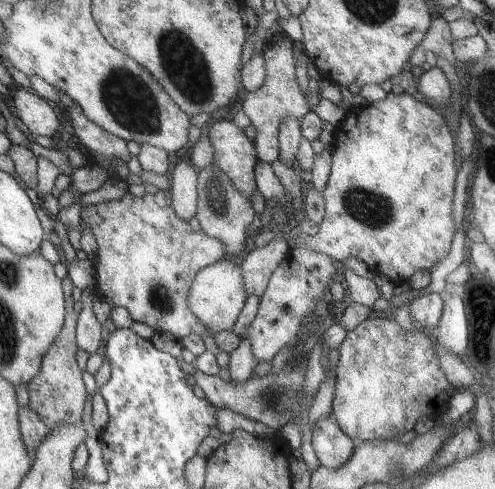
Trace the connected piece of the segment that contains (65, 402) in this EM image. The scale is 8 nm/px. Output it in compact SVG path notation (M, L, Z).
M67 275L62 280L62 286L64 286L64 294L66 294L66 322L64 322L61 332L44 354L40 373L35 378L32 378L32 381L28 384L30 393L29 410L34 411L50 429L54 429L60 423L81 426L83 422L82 414L84 406L86 406L87 392L82 378L83 371L78 367L76 361L76 354L79 349L77 346L77 321L79 315L74 310L72 291L75 286L70 276Z

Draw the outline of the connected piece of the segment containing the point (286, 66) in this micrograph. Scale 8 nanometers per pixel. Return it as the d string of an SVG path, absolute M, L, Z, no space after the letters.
M287 38L281 39L278 45L270 45L265 48L265 68L267 69L267 80L254 91L249 91L242 109L247 117L256 127L255 146L259 160L266 163L274 163L279 160L279 125L285 117L294 116L298 120L311 113L307 98L300 92L299 83L294 76L294 52L293 42L290 43Z

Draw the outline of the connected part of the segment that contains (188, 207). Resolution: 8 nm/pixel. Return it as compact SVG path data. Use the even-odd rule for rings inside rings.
M181 161L172 172L171 202L175 214L189 222L197 212L197 174L190 162Z

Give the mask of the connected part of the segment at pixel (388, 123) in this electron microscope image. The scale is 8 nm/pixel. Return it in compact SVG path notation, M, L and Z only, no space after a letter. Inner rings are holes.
M393 92L387 94L385 100L366 104L362 108L355 108L337 128L334 146L332 148L331 172L327 181L326 189L323 191L325 201L325 218L319 225L320 231L316 238L322 238L322 253L343 262L346 258L355 256L358 260L365 262L376 274L382 272L390 278L396 286L410 279L410 276L418 270L430 271L434 264L450 252L450 242L454 236L454 220L452 220L452 196L454 196L454 148L452 148L452 134L448 130L448 122L438 110L431 108L424 101L414 100L414 96L405 94L396 95Z

